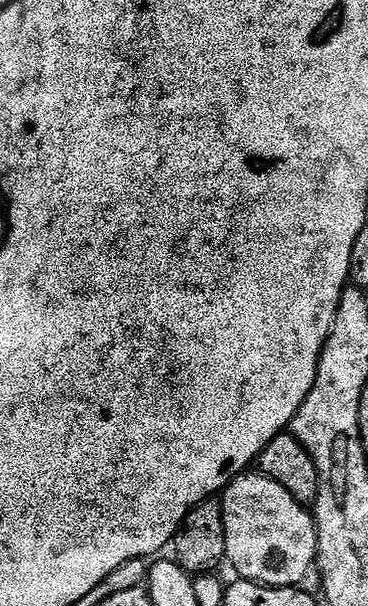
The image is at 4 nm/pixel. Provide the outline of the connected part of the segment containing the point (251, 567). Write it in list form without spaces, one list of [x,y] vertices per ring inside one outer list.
[[[260,472],[239,475],[225,487],[219,501],[227,536],[225,557],[228,565],[233,565],[246,582],[258,582],[261,586],[300,587],[304,583],[301,581],[308,576],[309,569],[314,569],[317,561],[317,520],[312,513],[299,500],[295,500],[283,484],[275,484],[275,480],[266,478]]]

